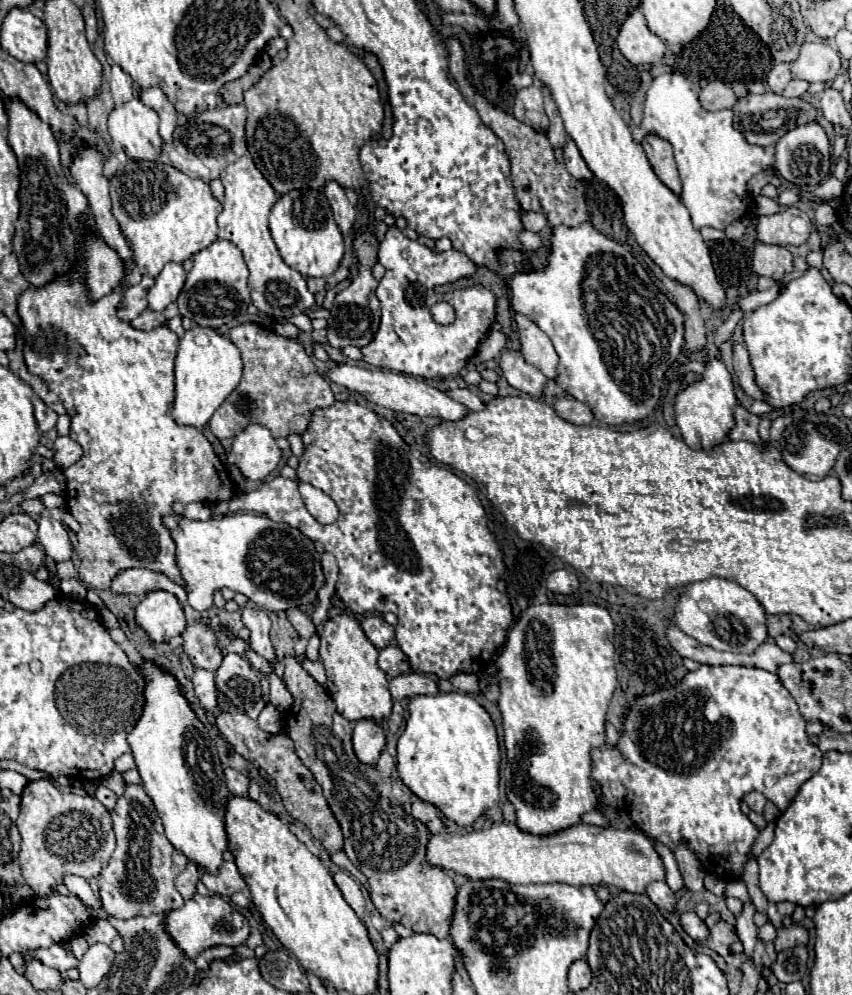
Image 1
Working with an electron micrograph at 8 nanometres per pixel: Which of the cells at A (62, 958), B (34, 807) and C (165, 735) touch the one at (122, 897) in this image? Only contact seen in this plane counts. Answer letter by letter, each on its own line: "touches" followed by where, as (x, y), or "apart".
A: apart
B: touches (114, 845)
C: touches (162, 824)

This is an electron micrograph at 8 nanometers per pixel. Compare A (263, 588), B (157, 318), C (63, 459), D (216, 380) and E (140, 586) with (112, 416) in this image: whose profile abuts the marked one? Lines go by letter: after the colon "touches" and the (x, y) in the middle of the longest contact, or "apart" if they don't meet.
A: touches (175, 547)
B: touches (145, 330)
C: touches (81, 454)
D: touches (174, 393)
E: touches (147, 569)

